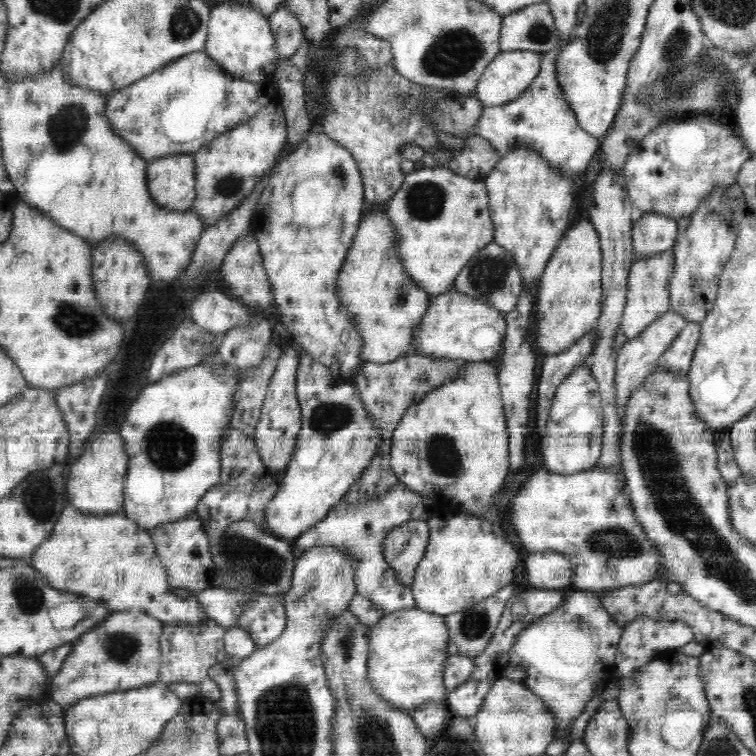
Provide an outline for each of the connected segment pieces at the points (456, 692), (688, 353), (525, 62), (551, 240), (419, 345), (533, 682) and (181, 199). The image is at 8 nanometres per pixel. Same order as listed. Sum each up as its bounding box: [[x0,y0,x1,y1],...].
[[447,681,492,719],[657,322,701,372],[473,50,542,107],[484,145,577,292],[408,289,507,362],[508,588,622,740],[147,154,196,211]]

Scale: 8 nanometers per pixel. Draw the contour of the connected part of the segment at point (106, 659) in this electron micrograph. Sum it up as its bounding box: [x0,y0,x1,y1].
[49,611,164,709]

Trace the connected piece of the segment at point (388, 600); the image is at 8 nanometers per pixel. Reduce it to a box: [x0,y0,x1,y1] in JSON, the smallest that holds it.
[293,483,427,614]

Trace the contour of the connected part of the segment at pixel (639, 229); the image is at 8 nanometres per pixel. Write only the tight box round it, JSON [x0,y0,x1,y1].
[631,213,676,259]

